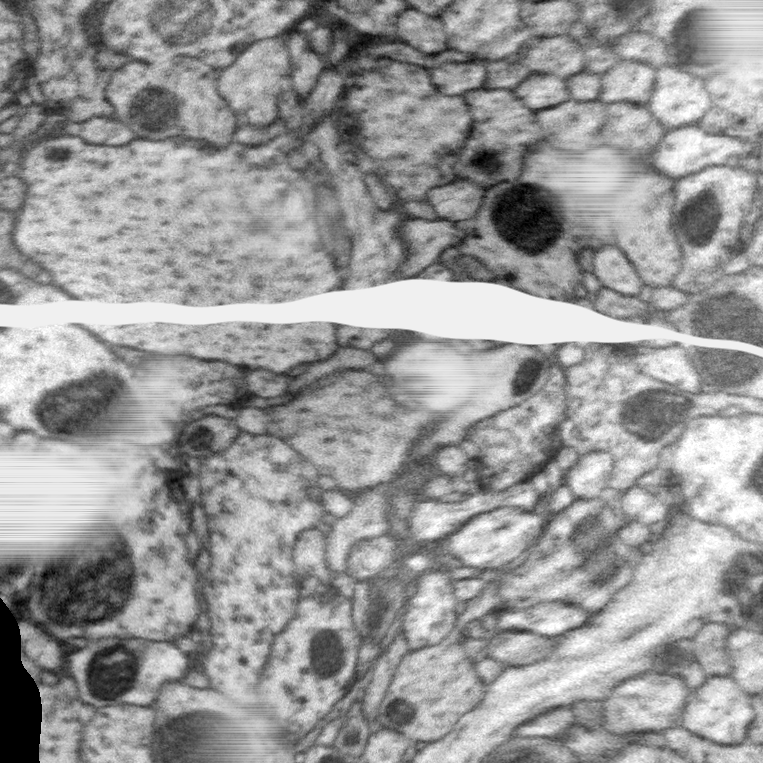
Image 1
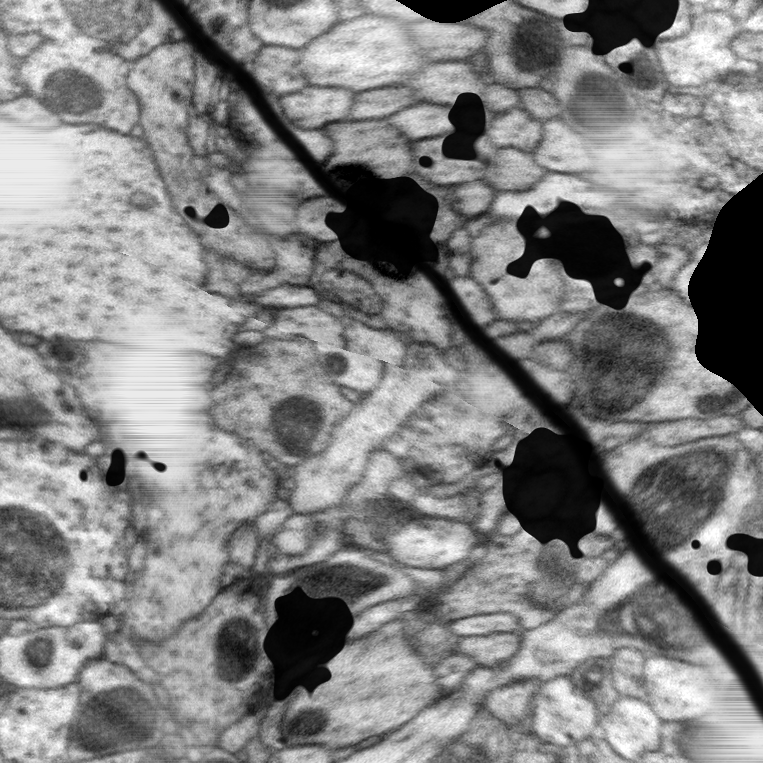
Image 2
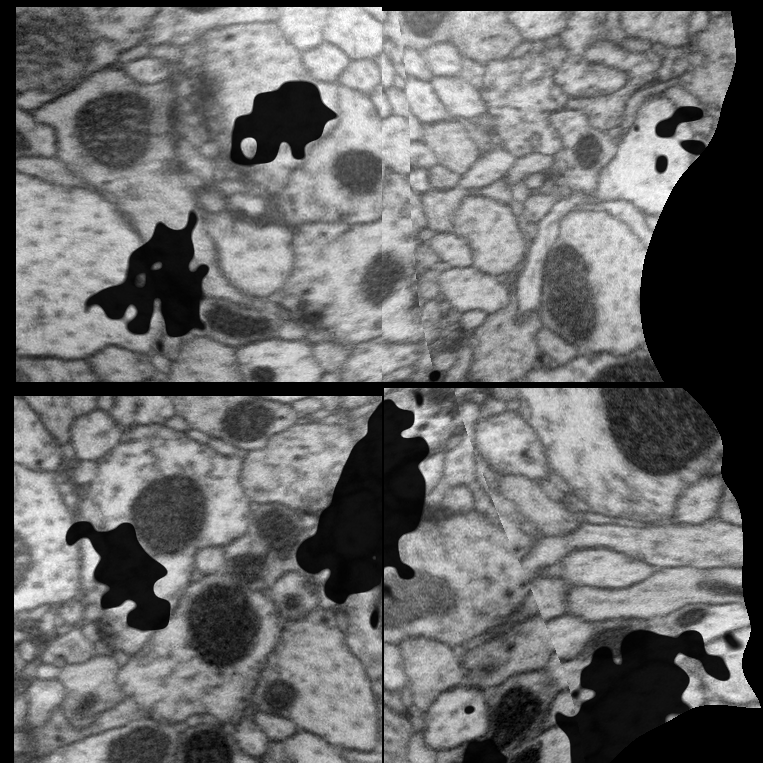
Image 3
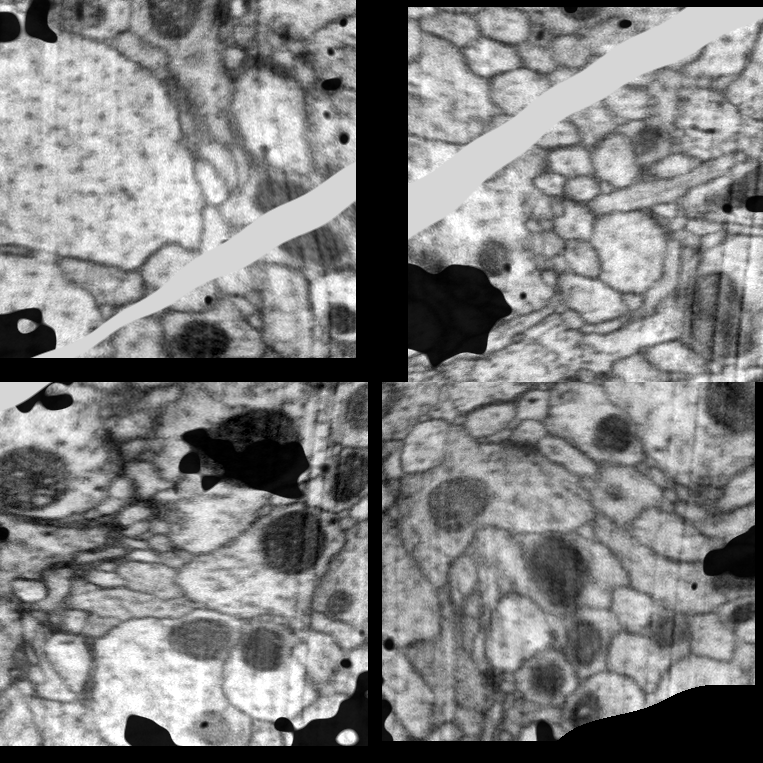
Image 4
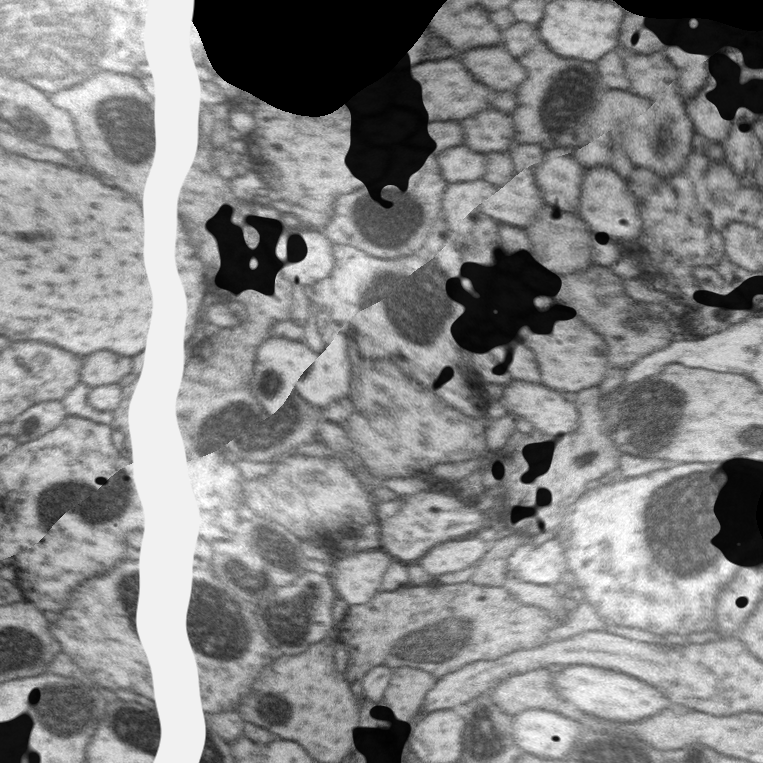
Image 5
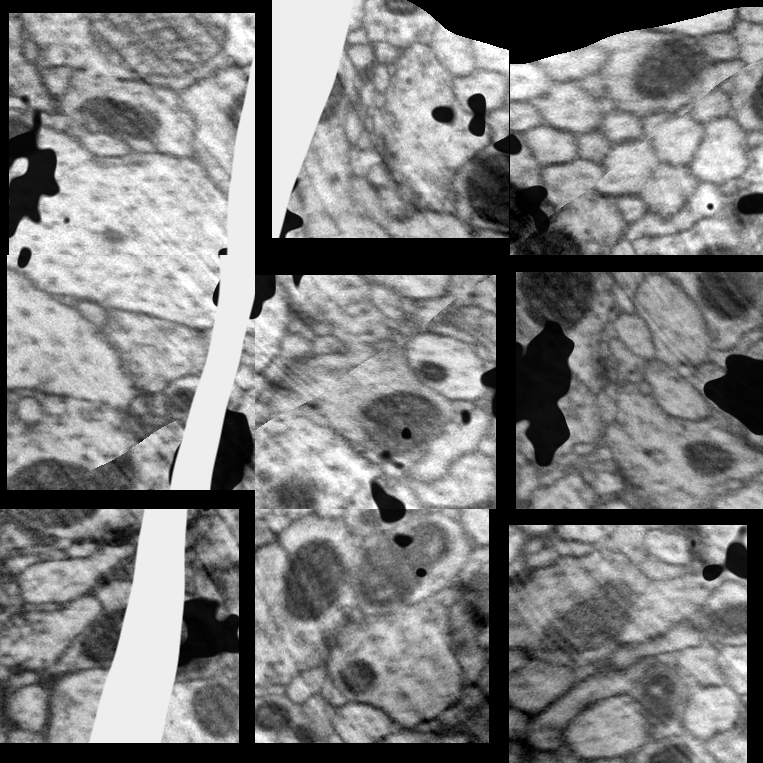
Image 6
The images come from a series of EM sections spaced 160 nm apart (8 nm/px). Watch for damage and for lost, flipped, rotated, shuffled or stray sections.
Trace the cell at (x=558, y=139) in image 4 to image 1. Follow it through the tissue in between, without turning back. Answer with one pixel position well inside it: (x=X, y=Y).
(x=573, y=127)

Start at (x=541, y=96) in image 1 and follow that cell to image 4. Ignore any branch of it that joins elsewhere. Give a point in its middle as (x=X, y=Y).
(x=488, y=58)

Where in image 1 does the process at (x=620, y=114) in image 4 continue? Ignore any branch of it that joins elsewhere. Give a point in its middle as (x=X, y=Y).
(x=680, y=100)

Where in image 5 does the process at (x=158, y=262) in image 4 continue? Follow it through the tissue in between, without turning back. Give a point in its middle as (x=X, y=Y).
(x=98, y=367)

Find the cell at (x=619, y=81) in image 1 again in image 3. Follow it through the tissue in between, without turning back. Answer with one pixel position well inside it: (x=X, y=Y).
(x=422, y=100)

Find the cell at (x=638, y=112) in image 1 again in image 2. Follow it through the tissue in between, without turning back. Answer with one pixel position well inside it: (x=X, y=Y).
(x=511, y=170)

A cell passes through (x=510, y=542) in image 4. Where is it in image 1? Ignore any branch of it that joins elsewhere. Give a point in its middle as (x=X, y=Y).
(x=523, y=651)

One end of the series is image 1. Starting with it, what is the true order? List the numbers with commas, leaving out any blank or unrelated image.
1, 2, 6, 5, 3, 4

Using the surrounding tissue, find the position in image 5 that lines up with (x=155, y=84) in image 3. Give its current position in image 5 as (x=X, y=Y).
(x=206, y=108)

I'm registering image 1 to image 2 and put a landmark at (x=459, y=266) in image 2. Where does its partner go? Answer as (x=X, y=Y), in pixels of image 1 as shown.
(x=603, y=241)

